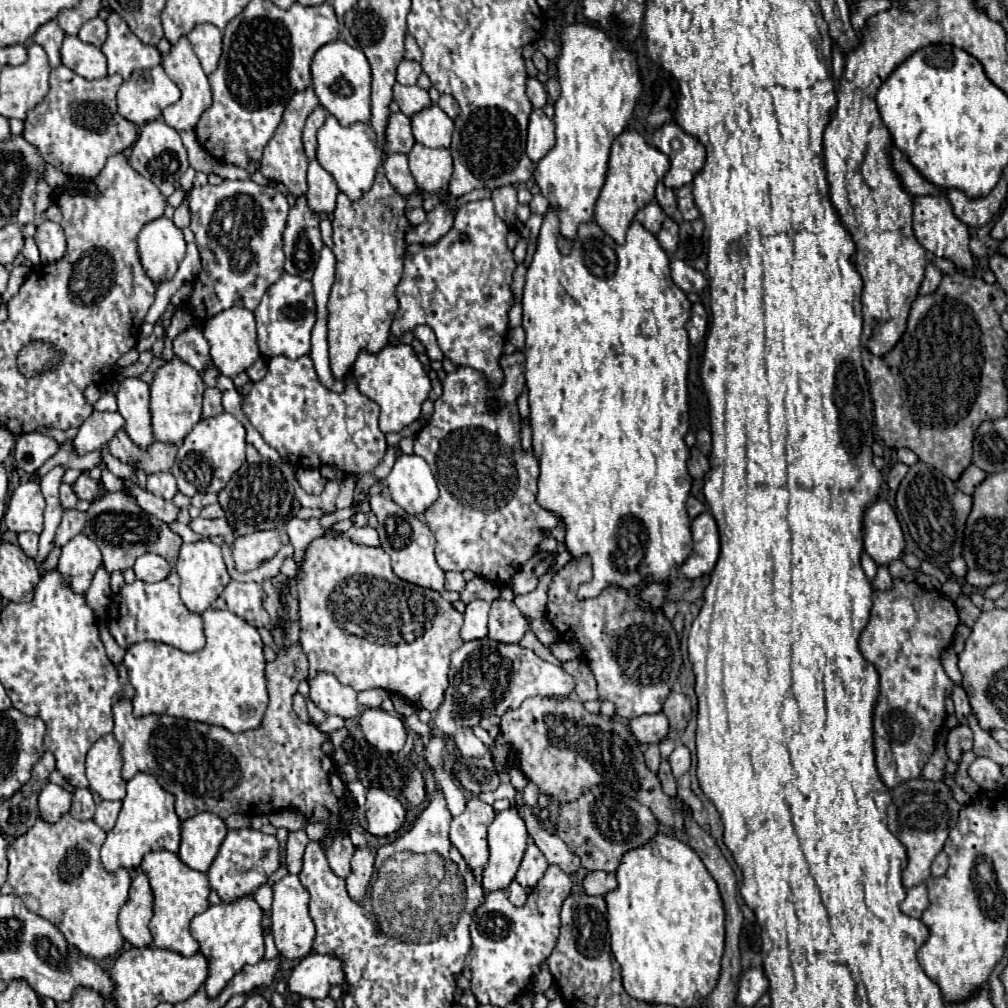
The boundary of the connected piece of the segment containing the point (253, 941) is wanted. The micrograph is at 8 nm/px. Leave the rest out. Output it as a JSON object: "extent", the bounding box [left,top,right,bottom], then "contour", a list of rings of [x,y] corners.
{"extent":[190,896,264,996],"contour":[[[254,896],[238,898],[236,902],[220,902],[208,906],[202,914],[198,914],[190,924],[192,936],[200,944],[200,952],[210,960],[208,980],[204,990],[208,996],[218,996],[228,980],[242,970],[246,964],[260,962],[264,958],[264,932],[262,932],[262,910],[256,904]]]}

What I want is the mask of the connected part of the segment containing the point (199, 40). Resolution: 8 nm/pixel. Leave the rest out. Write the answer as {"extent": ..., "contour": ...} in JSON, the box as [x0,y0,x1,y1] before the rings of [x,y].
{"extent":[188,24,222,76],"contour":[[[200,24],[188,34],[188,40],[204,72],[210,76],[216,70],[218,58],[222,54],[222,30],[218,30],[212,24]]]}

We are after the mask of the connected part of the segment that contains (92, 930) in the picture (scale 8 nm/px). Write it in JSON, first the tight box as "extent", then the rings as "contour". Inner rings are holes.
{"extent":[8,814,130,958],"contour":[[[64,814],[60,822],[46,824],[38,818],[38,822],[28,830],[26,836],[16,838],[8,846],[8,884],[14,888],[14,894],[24,902],[24,906],[52,922],[60,928],[68,944],[76,946],[88,958],[108,958],[120,952],[124,938],[118,930],[118,914],[122,906],[128,902],[130,890],[130,872],[120,868],[116,874],[108,874],[100,862],[100,846],[104,844],[106,834],[96,826],[94,820],[80,822],[70,814]]]}

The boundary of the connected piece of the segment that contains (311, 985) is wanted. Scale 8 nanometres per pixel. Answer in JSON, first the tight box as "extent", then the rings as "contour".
{"extent":[288,954,346,998],"contour":[[[308,954],[290,974],[288,986],[304,998],[326,998],[330,988],[346,978],[342,958],[336,954]]]}

